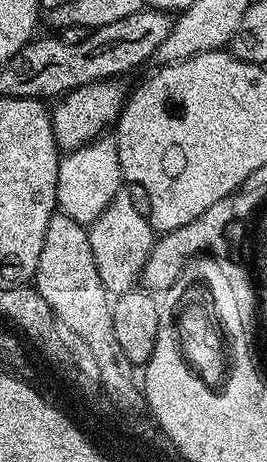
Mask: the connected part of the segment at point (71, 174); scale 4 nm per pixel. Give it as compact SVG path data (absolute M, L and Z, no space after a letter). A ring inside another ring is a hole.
M103 135L79 149L71 149L58 163L58 203L57 208L67 217L76 219L89 227L108 203L123 188L124 178L120 167L118 142L113 136Z

